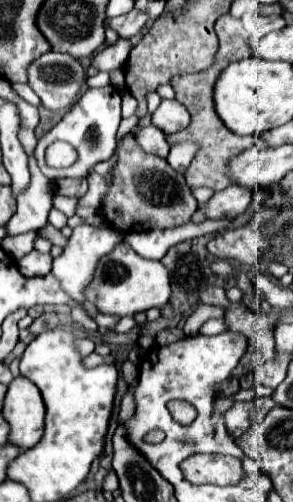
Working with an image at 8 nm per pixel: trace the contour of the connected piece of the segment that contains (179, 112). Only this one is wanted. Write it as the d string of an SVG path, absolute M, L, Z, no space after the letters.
M163 100L161 106L153 112L153 124L165 134L175 134L189 126L189 112L177 100Z

